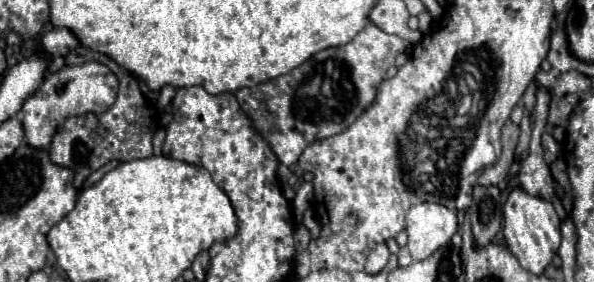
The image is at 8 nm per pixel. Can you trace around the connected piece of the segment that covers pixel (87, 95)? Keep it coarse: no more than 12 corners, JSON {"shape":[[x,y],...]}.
{"shape":[[101,63],[45,77],[17,113],[27,143],[47,149],[69,115],[103,113],[117,77]]}

